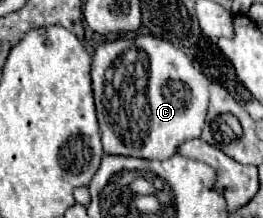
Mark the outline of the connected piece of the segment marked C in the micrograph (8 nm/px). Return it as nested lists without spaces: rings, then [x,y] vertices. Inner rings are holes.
[[[153,36],[105,42],[95,50],[91,76],[105,154],[165,160],[181,142],[201,136],[209,80],[171,42]]]

